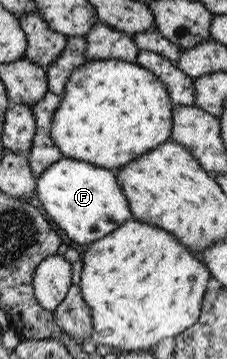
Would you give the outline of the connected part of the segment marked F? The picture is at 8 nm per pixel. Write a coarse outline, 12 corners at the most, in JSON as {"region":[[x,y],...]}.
{"region":[[61,156],[34,179],[83,249],[131,219],[114,171]]}

